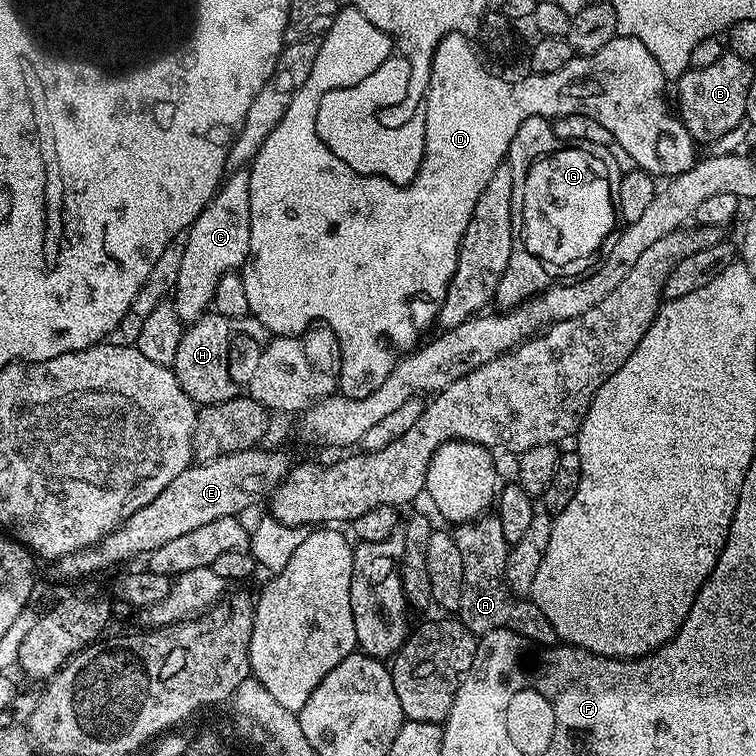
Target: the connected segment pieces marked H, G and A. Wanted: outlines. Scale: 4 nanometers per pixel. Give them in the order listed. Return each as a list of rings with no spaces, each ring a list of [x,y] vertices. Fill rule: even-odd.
[[[212,310],[187,325],[178,342],[178,354],[170,367],[176,373],[178,386],[182,386],[198,406],[221,404],[233,400],[238,394],[232,381],[232,368],[228,365],[228,355],[232,352],[232,328],[233,321]]]
[[[542,116],[526,118],[526,122],[518,126],[518,134],[514,134],[514,142],[510,142],[508,147],[507,159],[528,161],[524,169],[517,171],[512,178],[512,187],[518,190],[512,198],[512,253],[496,287],[495,299],[495,303],[504,310],[545,292],[565,278],[579,277],[597,267],[602,250],[609,247],[618,228],[614,189],[622,175],[621,161],[617,160],[611,147],[558,138],[551,123]]]
[[[485,514],[475,522],[455,525],[452,537],[462,554],[460,623],[465,624],[477,638],[494,630],[510,630],[532,641],[533,645],[555,645],[558,637],[554,626],[550,626],[550,618],[546,618],[531,599],[514,594],[504,581],[510,545],[506,542],[506,534],[502,534],[502,522],[498,522],[494,514]]]

